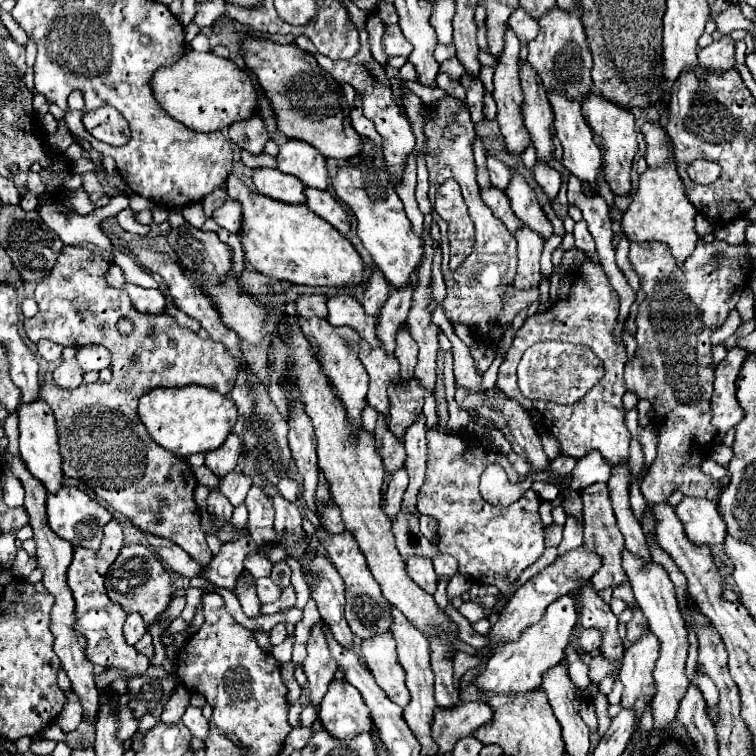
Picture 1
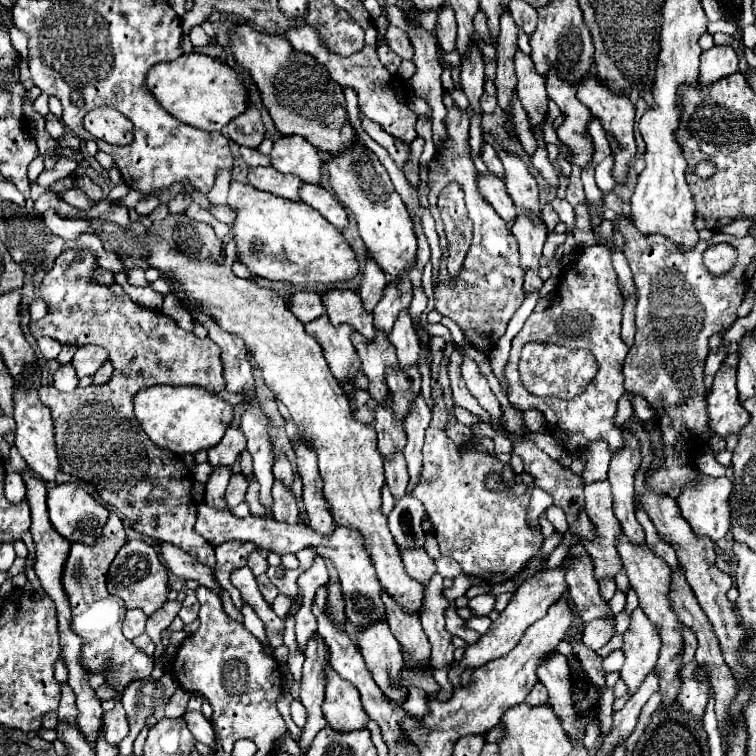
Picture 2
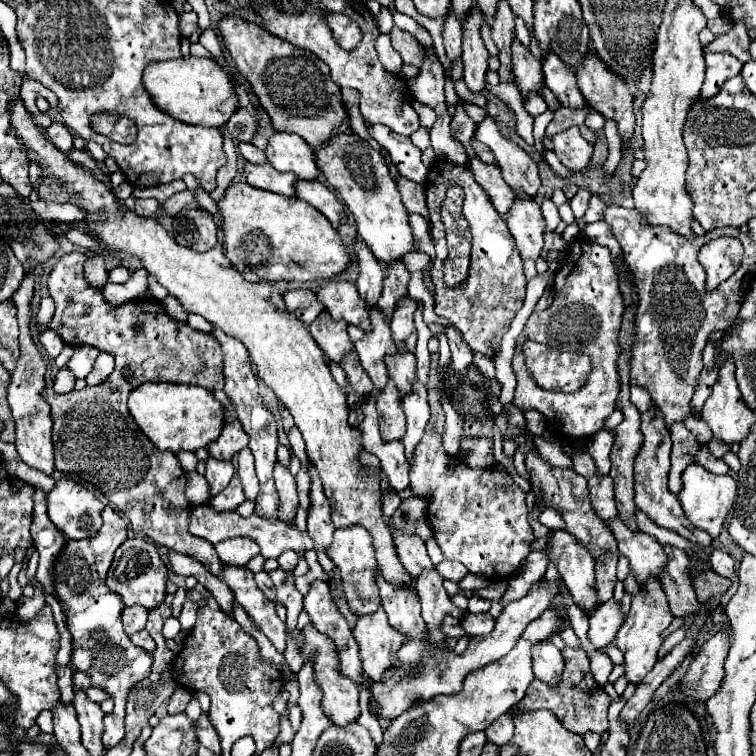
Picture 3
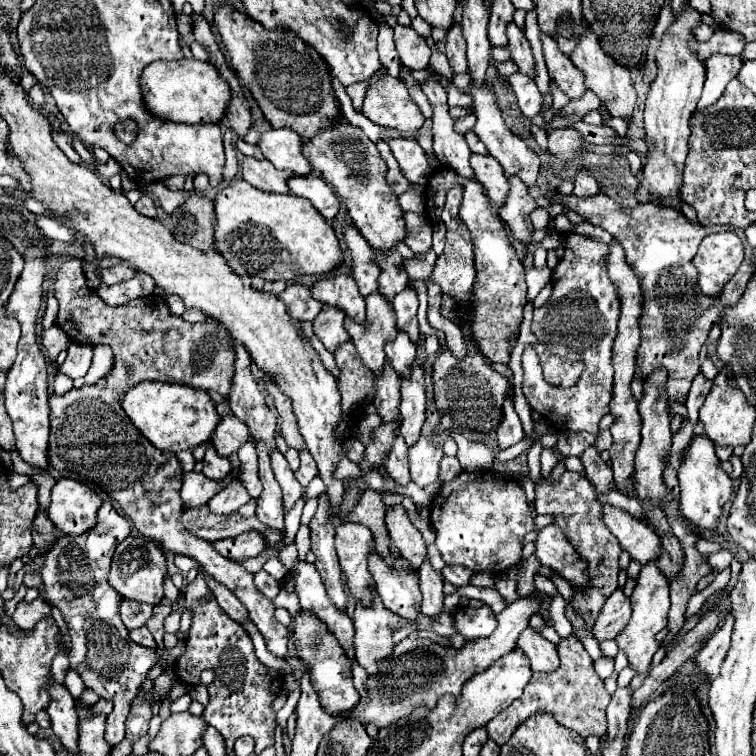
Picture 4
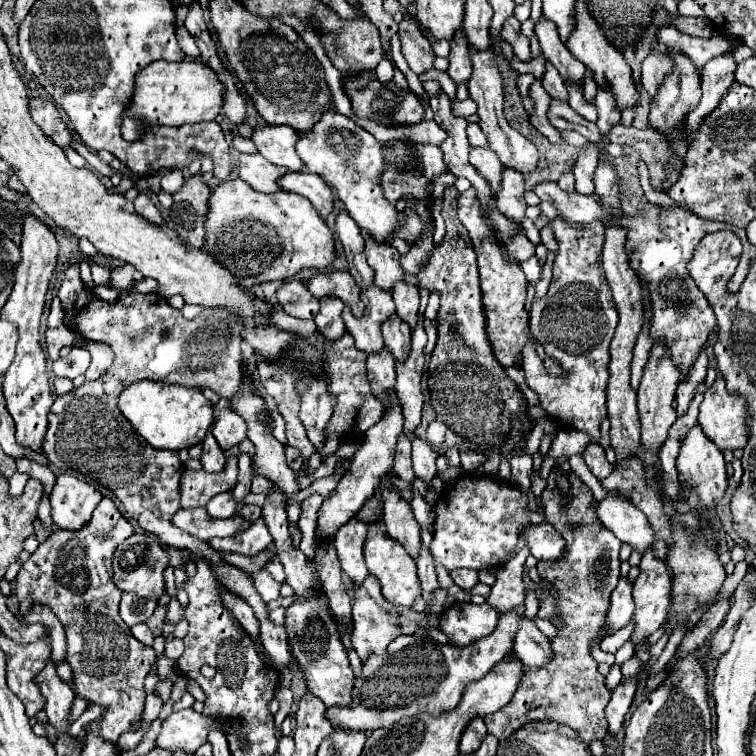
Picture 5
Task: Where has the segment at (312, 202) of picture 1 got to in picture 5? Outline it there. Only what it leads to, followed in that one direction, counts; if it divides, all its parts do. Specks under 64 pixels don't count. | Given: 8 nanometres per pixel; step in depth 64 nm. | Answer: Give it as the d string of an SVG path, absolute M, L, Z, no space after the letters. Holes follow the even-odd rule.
M286 172L276 182L280 184L282 190L296 192L296 194L308 198L322 218L326 218L330 214L330 210L332 210L332 190L318 174Z

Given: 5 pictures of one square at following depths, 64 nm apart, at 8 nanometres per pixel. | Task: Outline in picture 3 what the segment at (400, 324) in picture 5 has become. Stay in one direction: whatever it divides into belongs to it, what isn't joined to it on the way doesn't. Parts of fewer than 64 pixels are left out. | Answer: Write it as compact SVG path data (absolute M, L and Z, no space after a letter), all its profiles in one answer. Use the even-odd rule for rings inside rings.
M398 348L396 354L388 356L386 366L388 366L388 374L396 382L402 396L414 388L414 384L416 384L416 358L412 352L404 352L404 348Z

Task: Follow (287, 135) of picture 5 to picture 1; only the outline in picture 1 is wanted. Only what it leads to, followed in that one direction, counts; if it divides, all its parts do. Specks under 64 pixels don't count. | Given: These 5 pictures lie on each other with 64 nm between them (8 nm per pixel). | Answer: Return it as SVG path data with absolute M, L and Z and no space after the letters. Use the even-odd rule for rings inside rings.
M286 140L280 146L276 162L280 172L298 176L306 186L320 190L328 186L328 170L324 156L316 152L316 148L312 148L308 142Z

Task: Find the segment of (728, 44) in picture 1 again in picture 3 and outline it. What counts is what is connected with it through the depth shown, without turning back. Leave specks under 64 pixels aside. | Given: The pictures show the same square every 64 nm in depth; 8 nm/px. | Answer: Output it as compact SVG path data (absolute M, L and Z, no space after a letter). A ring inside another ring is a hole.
M708 52L704 54L706 58L706 80L702 86L702 100L710 100L712 96L716 96L716 92L720 92L724 80L736 76L742 68L742 62L736 60L732 54L724 54L724 52Z

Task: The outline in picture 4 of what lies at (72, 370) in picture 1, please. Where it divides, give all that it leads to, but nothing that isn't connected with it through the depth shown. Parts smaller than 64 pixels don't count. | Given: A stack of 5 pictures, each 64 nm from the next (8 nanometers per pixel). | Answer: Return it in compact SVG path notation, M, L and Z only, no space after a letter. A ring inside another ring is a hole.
M58 374L54 380L54 394L64 396L68 390L72 390L72 380L68 380L68 376L64 374Z

